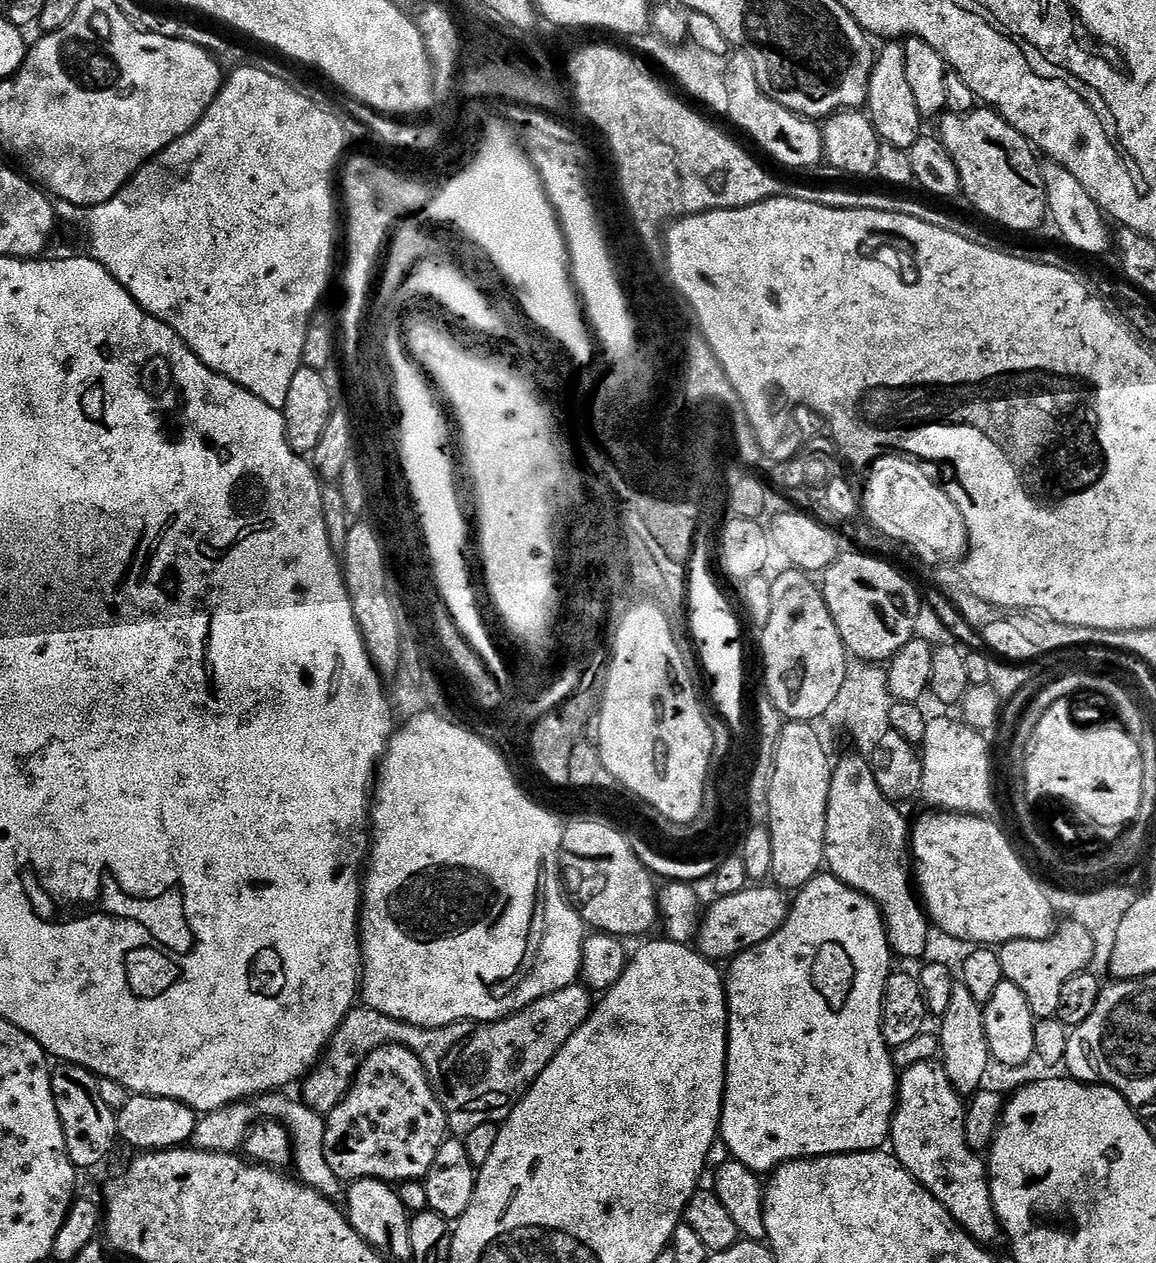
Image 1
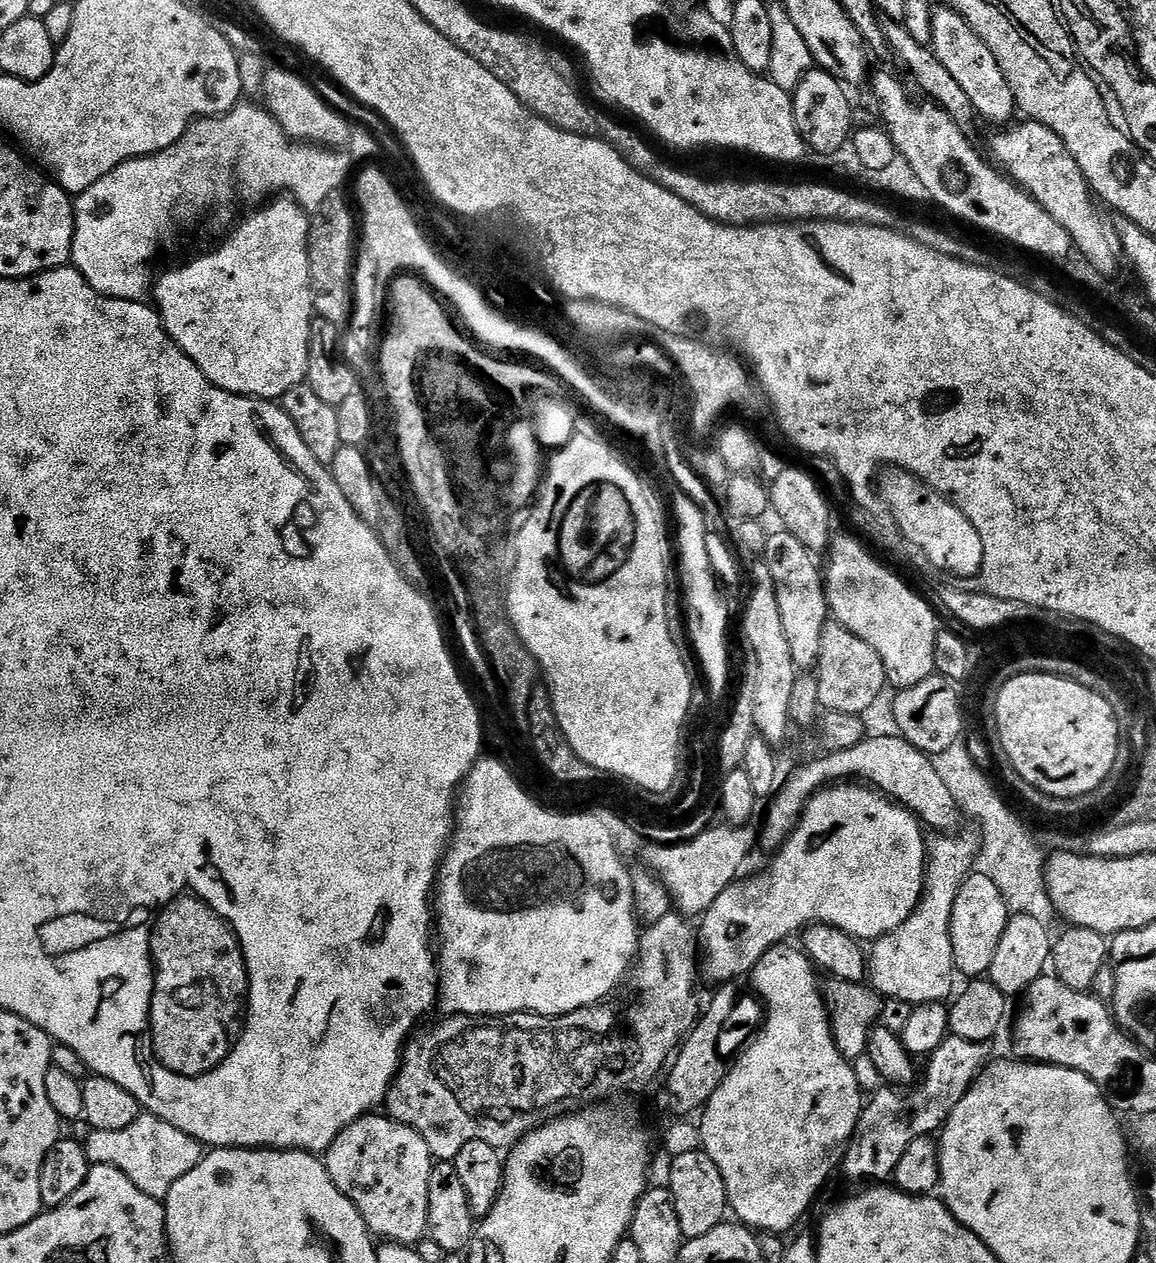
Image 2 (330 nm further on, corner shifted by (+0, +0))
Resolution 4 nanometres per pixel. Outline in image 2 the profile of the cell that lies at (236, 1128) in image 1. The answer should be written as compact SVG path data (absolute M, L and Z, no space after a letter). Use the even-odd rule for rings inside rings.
M142 1114L130 1122L126 1130L92 1130L87 1134L88 1140L83 1141L83 1146L91 1165L109 1164L122 1170L122 1174L126 1174L126 1178L142 1190L142 1194L150 1194L159 1201L170 1194L174 1182L178 1182L184 1174L190 1174L190 1170L194 1170L194 1166L198 1166L200 1159L206 1155L205 1145L199 1140L151 1114Z

